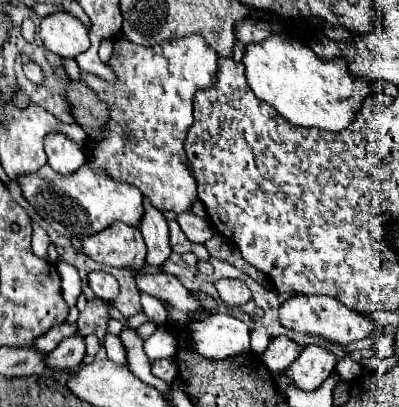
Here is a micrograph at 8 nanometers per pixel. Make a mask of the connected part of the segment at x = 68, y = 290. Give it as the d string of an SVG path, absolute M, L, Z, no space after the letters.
M57 261L57 269L59 269L59 275L61 275L63 297L65 297L67 305L73 307L75 301L77 301L77 297L79 297L79 293L81 293L79 271L71 263L65 263L65 261Z

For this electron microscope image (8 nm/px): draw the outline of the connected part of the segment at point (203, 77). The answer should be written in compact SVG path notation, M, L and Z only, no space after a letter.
M115 35L113 55L107 65L115 73L113 83L81 71L81 83L105 101L109 109L103 137L85 139L87 165L93 171L113 177L113 181L137 185L159 211L191 211L193 201L199 201L199 197L197 183L185 161L183 141L193 123L193 93L213 85L217 79L215 49L201 35L161 41L153 47L141 47L123 35Z

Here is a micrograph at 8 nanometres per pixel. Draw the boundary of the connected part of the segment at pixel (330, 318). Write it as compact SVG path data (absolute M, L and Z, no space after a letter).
M293 295L293 297L289 297L279 307L279 321L287 329L293 329L297 333L307 333L313 337L321 337L321 339L341 345L341 347L345 347L353 341L367 339L369 335L373 335L379 329L379 325L371 319L369 313L353 311L353 309L341 305L337 299L323 297L323 295Z

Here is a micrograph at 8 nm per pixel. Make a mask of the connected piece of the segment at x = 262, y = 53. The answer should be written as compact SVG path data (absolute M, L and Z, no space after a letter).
M271 35L261 43L247 45L243 65L253 93L261 101L273 105L289 123L299 127L317 127L337 133L355 119L361 103L371 93L369 79L351 75L347 59L335 57L323 61L309 45L283 35Z

